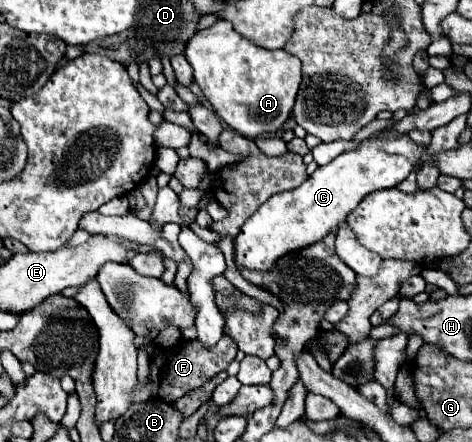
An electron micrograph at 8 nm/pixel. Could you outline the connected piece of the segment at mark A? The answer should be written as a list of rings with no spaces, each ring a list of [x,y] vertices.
[[[225,20],[195,32],[185,46],[187,62],[195,70],[195,82],[213,110],[247,138],[275,134],[289,118],[301,86],[301,62],[285,50],[265,50],[251,44]]]

